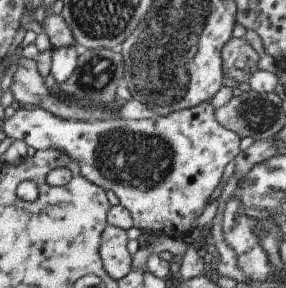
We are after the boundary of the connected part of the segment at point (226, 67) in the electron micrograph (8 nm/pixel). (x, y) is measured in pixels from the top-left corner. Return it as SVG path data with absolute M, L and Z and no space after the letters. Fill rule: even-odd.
M229 38L221 46L221 70L223 76L235 80L235 82L245 82L249 84L249 78L259 72L257 62L259 54L245 42L245 38Z

